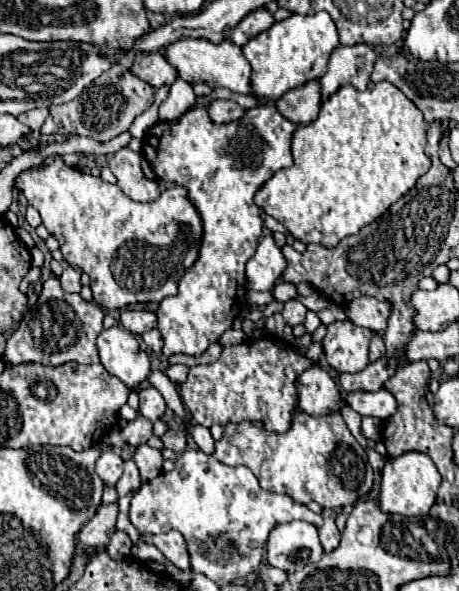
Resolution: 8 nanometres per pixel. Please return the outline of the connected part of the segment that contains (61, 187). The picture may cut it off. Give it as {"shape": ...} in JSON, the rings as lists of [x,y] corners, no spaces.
{"shape":[[[54,159],[40,169],[26,169],[16,177],[16,189],[24,193],[28,203],[38,209],[44,227],[60,243],[60,251],[70,265],[82,267],[90,275],[90,289],[94,301],[104,309],[126,309],[134,303],[160,303],[164,297],[178,293],[178,279],[198,261],[202,245],[202,219],[198,209],[182,185],[166,187],[156,201],[136,203],[126,197],[118,185],[106,183],[100,177],[82,173],[78,167]]]}

